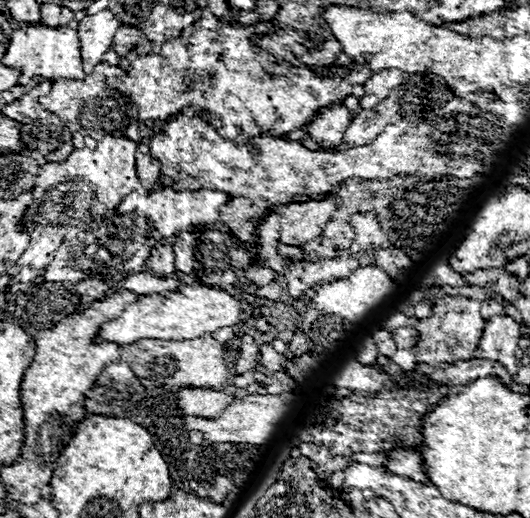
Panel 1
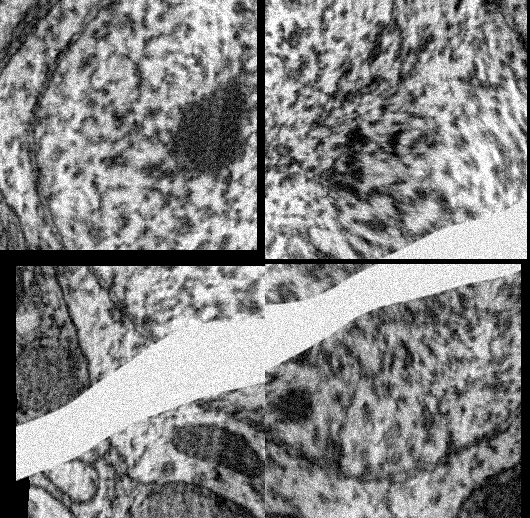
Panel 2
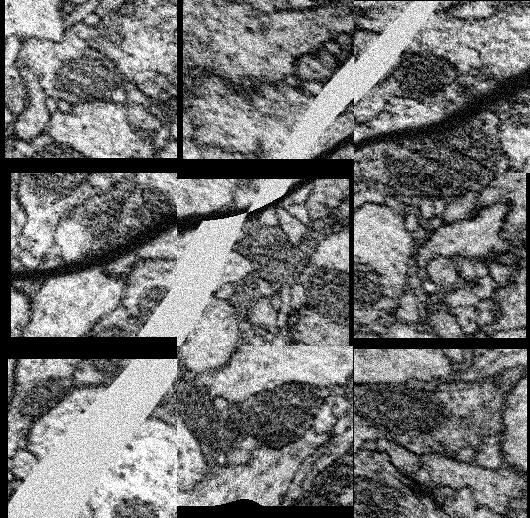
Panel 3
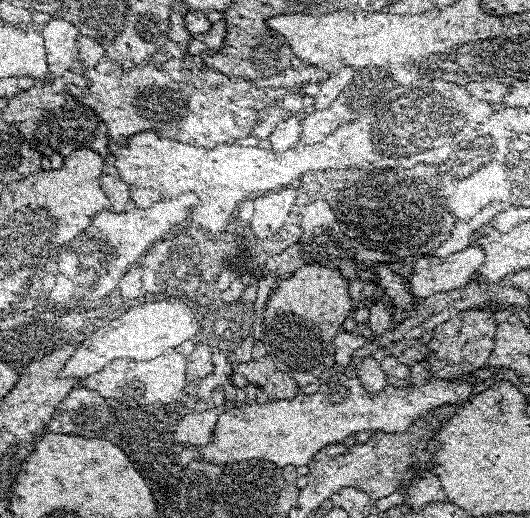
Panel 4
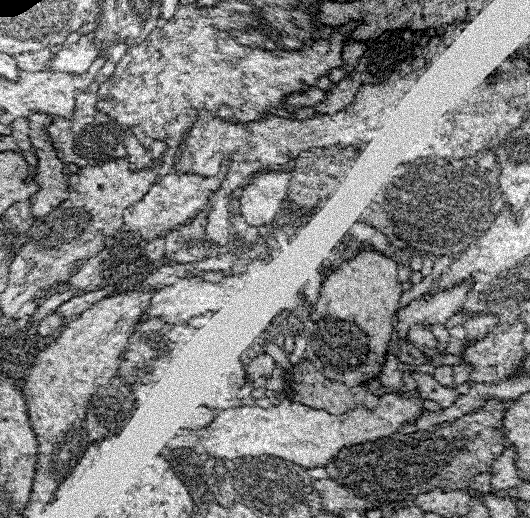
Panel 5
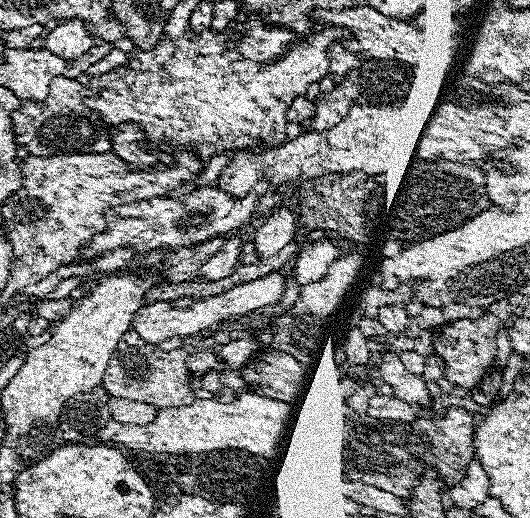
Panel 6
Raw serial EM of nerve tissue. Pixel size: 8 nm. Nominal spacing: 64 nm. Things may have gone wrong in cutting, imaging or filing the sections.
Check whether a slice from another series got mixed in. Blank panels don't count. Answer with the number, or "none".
2

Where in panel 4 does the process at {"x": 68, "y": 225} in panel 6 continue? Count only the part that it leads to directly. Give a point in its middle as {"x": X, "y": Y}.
{"x": 38, "y": 215}

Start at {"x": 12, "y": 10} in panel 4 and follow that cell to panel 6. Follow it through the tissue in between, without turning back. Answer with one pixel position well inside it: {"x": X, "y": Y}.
{"x": 20, "y": 39}

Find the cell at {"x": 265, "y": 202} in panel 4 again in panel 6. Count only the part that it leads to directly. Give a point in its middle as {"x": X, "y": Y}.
{"x": 275, "y": 232}

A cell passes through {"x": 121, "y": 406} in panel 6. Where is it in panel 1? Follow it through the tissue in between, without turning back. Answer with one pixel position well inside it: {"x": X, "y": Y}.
{"x": 199, "y": 403}

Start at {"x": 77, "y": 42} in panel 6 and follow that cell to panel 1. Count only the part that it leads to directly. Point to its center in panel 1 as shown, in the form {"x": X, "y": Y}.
{"x": 97, "y": 31}

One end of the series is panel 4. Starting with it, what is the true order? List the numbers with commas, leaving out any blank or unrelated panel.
4, 1, 3, 5, 6

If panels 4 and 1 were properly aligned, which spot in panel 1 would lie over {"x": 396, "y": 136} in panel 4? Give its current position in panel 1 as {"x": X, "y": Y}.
{"x": 450, "y": 145}

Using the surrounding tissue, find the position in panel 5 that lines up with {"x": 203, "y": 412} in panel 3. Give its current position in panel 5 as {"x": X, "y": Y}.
{"x": 189, "y": 460}

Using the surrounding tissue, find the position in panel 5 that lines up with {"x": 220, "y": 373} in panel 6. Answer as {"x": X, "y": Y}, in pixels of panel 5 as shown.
{"x": 272, "y": 379}

